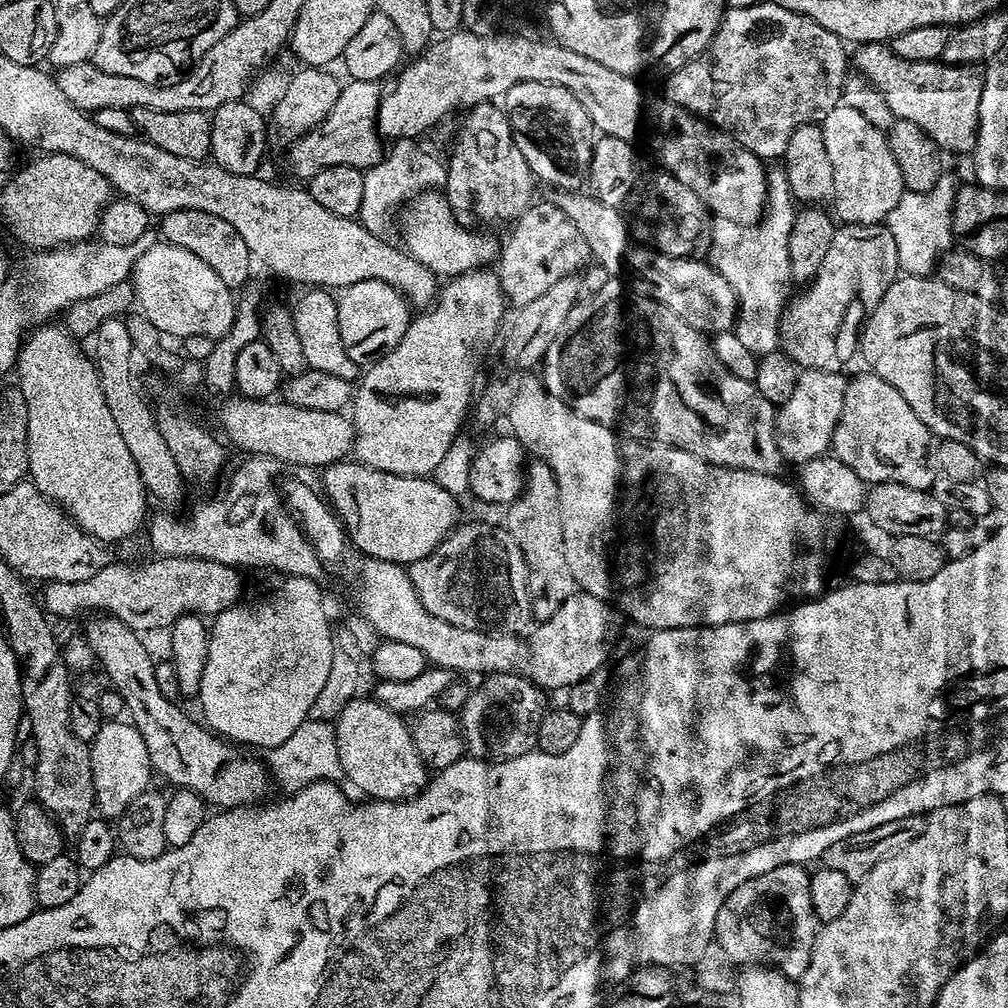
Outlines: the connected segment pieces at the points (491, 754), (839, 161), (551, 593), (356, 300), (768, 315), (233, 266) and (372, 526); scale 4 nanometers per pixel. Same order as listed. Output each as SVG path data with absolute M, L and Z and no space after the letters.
M494 672L483 677L484 680L477 688L473 687L466 698L466 706L458 714L460 729L464 731L465 749L475 759L509 760L515 756L521 756L536 748L538 738L538 726L542 726L542 718L546 711L544 705L545 693L537 688L527 675L516 672Z
M843 102L834 106L830 114L819 123L822 139L826 142L826 155L830 157L830 167L834 169L834 190L832 200L836 204L834 216L845 224L878 224L887 221L890 210L902 198L905 186L902 170L890 154L890 146L885 133L878 130L858 110Z
M533 459L526 468L524 489L507 505L505 512L508 513L502 520L503 527L507 528L510 538L518 542L526 562L533 621L554 618L562 602L566 602L566 598L577 591L574 574L570 574L570 566L566 562L566 542L562 539L562 502L554 470L550 470L543 460Z
M381 280L354 282L339 293L338 334L342 334L342 346L346 346L346 354L354 358L354 362L367 366L382 357L398 342L402 342L402 334L406 334L408 323L414 315L408 300L397 288Z
M783 167L768 172L768 202L766 211L756 224L739 224L719 218L712 221L712 251L710 263L718 274L734 286L738 338L756 357L780 348L780 319L790 299L790 230L798 211Z
M174 210L167 212L159 223L159 235L167 243L182 246L182 250L190 250L190 254L198 254L198 258L202 258L202 262L206 262L206 266L210 266L210 270L214 270L228 288L240 290L249 283L248 271L254 267L252 253L248 251L246 242L242 242L242 234L238 234L230 222L222 222L222 218L214 214L206 214L206 210Z
M348 458L339 464L330 464L323 469L322 476L324 476L324 488L322 487L323 495L326 497L331 509L340 518L340 523L343 524L345 532L348 533L349 541L360 552L365 552L363 555L370 560L385 560L386 562L394 562L395 564L410 565L418 562L418 558L426 558L426 554L433 552L435 548L441 544L445 536L457 527L458 521L461 519L460 508L457 497L452 496L446 490L442 490L442 486L436 484L435 479L426 476L399 476L398 474L390 474L382 470L374 470L370 466L361 464L355 459Z

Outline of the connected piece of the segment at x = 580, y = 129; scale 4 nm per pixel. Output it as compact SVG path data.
M518 82L510 86L510 90L502 98L502 107L508 116L512 127L512 137L522 150L522 158L526 158L526 166L530 166L533 177L544 184L549 184L549 189L564 189L575 192L585 187L588 179L588 167L592 157L594 143L594 129L590 122L590 114L582 110L578 98L570 94L562 86L554 86L550 82Z

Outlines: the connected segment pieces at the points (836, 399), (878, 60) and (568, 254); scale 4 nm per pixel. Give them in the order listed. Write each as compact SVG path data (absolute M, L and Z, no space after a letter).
M821 368L803 369L794 386L794 394L785 404L779 405L776 414L776 441L789 465L802 466L807 460L825 455L832 447L838 418L846 402L849 377L843 371L831 372Z
M875 40L869 44L856 44L850 56L855 71L865 76L876 87L878 94L894 110L897 120L914 122L926 130L930 138L945 153L971 153L976 145L980 119L978 106L982 102L984 77L981 69L966 64L946 64L940 60L906 62L898 58L887 43Z
M551 202L529 204L511 228L508 241L505 239L501 243L498 263L494 268L496 275L500 277L504 299L509 305L519 306L534 302L534 298L550 290L554 282L583 269L589 259L586 240L578 232L577 226Z

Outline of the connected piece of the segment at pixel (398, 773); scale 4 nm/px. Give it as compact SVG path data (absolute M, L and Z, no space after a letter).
M355 698L341 710L334 721L336 725L336 741L338 742L338 762L342 762L343 779L349 780L360 792L365 792L368 800L411 800L427 786L430 769L418 754L416 744L412 740L412 729L401 713L382 706L374 698L361 700Z

